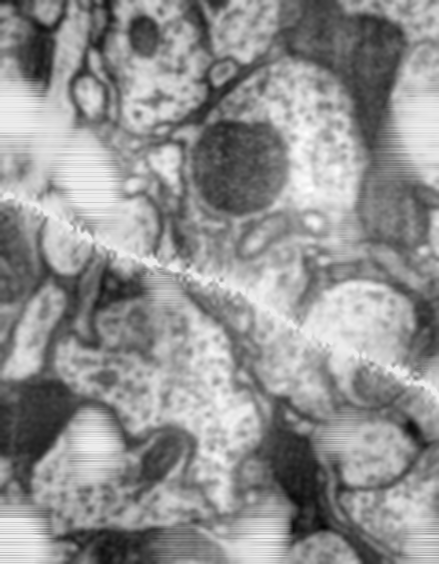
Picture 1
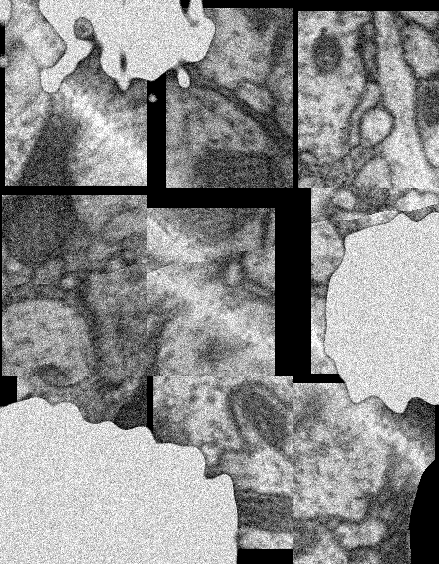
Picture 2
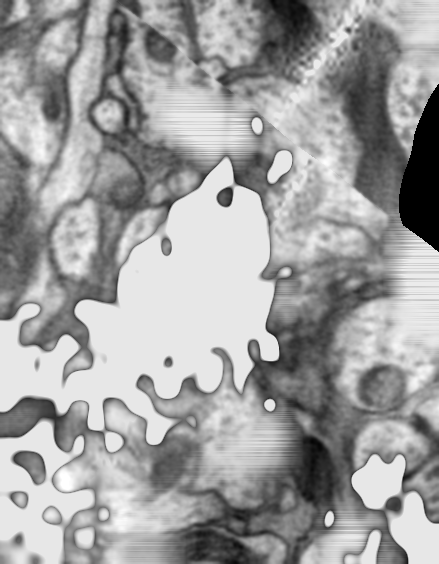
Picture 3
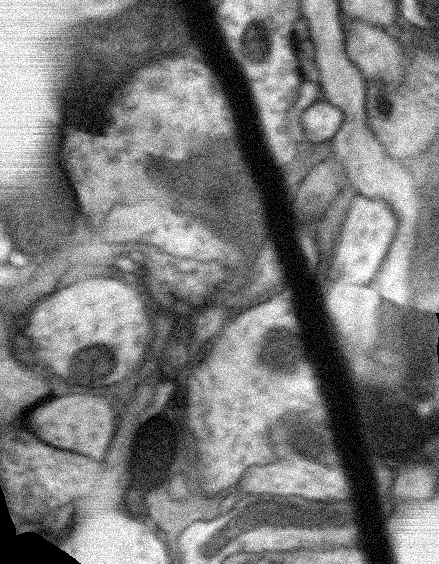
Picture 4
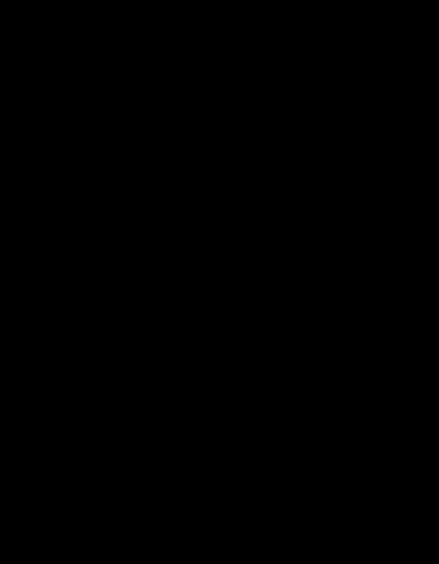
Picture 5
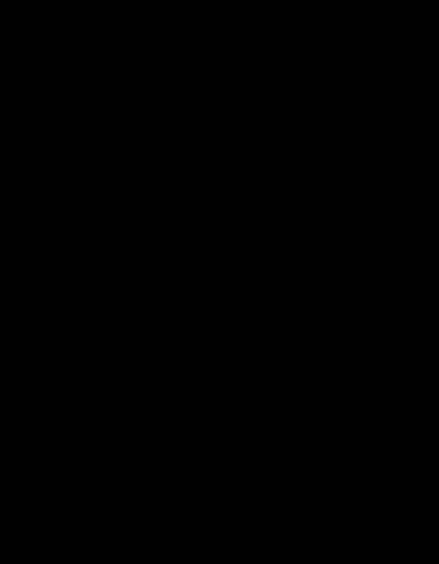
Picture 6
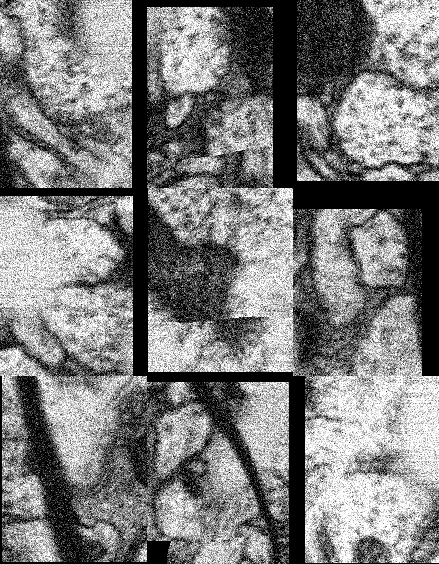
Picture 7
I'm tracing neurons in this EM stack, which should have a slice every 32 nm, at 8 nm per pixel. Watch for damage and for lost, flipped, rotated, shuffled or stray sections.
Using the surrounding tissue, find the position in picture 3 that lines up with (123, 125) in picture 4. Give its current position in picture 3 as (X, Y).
(335, 115)

